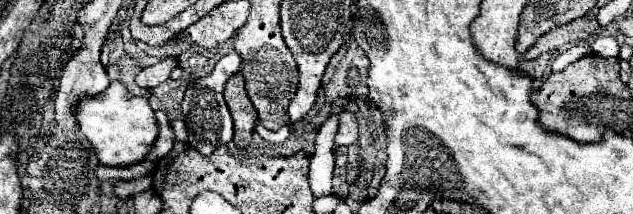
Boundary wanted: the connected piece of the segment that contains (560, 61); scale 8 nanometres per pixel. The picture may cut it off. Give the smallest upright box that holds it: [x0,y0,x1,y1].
[552,44,592,72]

